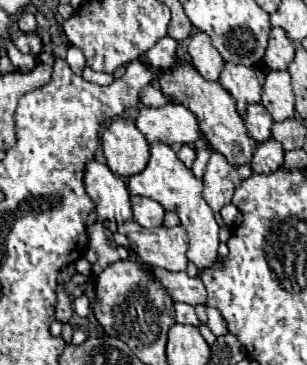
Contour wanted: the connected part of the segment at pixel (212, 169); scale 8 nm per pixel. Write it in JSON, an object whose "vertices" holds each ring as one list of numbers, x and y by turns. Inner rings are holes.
{"vertices":[[214,151,204,173,204,199,210,209,214,213,220,213,220,209,232,201,234,189,252,175,254,171,250,165,234,167,226,161,226,157]]}

